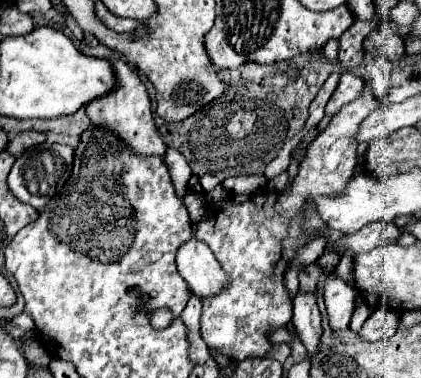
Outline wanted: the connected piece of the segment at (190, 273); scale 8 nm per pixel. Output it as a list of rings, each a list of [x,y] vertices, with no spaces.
[[[191,239],[183,247],[179,247],[177,269],[179,275],[187,281],[193,295],[197,295],[199,299],[219,295],[229,283],[227,271],[213,257],[211,249],[197,239]]]

